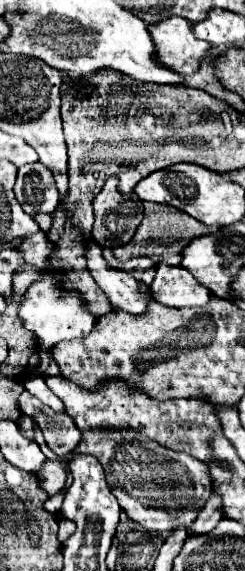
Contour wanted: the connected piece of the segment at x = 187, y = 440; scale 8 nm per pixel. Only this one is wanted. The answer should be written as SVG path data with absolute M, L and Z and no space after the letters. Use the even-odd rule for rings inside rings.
M42 373L42 377L46 379L48 389L64 403L66 413L76 421L76 427L80 431L122 425L150 435L164 447L170 447L174 451L188 451L190 455L196 455L200 461L208 463L208 455L212 453L208 451L208 435L212 435L212 431L220 431L220 423L216 421L212 405L208 405L206 401L170 399L164 403L156 403L156 399L148 399L148 395L142 395L136 387L128 387L128 383L120 383L114 379L108 383L100 383L96 391L84 391L64 377L50 377L46 373Z

